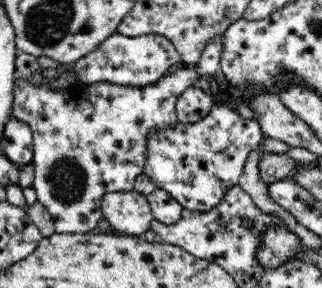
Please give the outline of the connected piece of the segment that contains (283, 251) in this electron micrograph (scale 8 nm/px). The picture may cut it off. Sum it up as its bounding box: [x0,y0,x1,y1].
[258,227,301,270]

